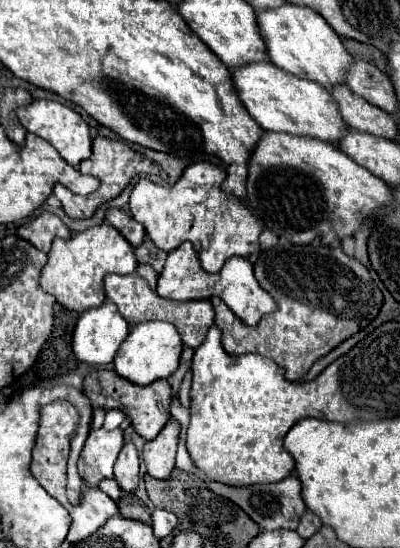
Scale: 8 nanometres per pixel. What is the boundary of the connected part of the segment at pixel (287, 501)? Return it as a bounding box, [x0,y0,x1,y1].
[206,475,306,529]

